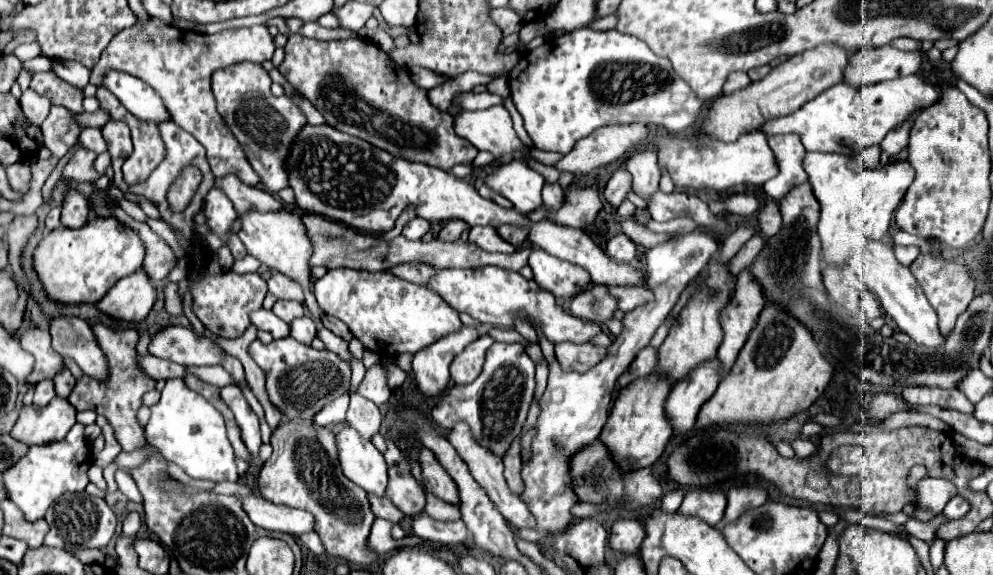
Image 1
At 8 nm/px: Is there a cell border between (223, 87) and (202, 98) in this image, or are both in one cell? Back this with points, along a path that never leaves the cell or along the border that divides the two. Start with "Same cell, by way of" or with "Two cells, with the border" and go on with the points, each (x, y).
Two cells, with the border (230, 129), (225, 124), (224, 118), (218, 113), (217, 103), (211, 88), (212, 75), (218, 69), (223, 69), (236, 63), (255, 63)

